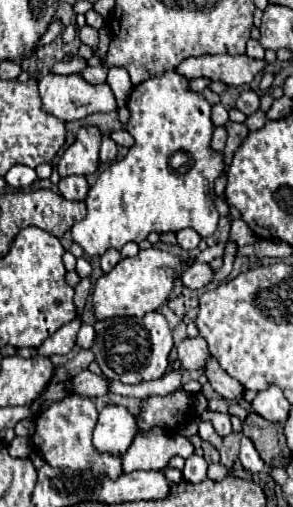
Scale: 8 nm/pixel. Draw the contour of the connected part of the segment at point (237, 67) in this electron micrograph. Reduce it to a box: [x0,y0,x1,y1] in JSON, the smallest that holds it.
[175,54,265,86]

